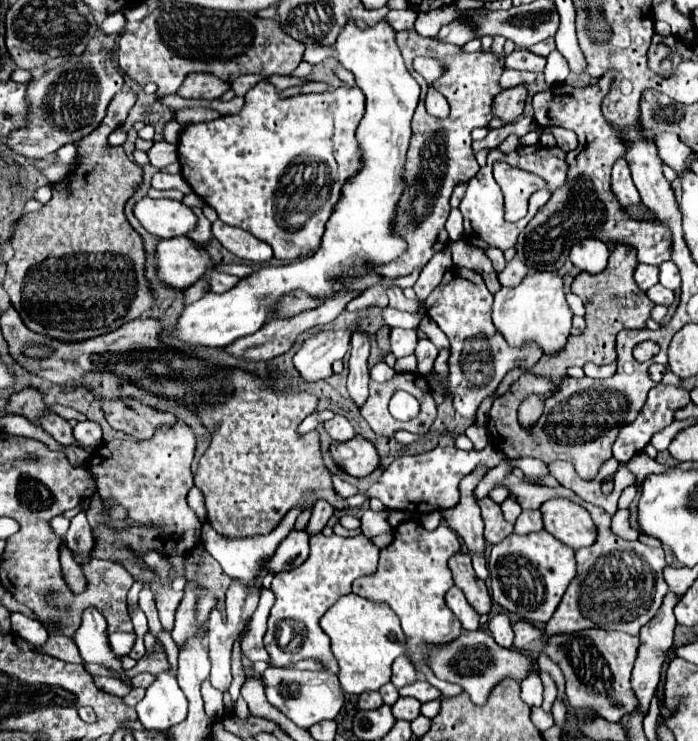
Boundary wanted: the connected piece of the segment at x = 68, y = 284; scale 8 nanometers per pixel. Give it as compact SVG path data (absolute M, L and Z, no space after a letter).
M130 88L116 94L98 130L76 142L78 164L66 178L66 188L52 188L52 200L48 204L44 204L38 212L22 216L14 224L12 248L16 248L16 254L8 262L4 290L24 324L34 332L48 334L52 338L66 338L66 342L76 338L86 340L140 318L146 310L150 310L150 302L154 302L144 278L142 238L124 216L126 200L142 184L142 168L128 160L122 146L108 144L108 134L122 126L136 98L138 94Z

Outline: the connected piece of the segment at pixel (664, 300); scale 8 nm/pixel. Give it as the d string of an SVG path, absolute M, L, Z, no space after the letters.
M660 284L652 286L646 294L650 296L650 300L652 300L654 304L664 304L664 306L670 306L670 304L674 302L674 292L672 292L672 290L668 290L668 288L662 288Z

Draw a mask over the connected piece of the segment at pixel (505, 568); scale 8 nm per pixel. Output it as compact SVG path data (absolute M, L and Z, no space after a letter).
M546 530L532 534L510 534L492 548L488 560L492 580L492 600L508 612L522 616L528 622L546 624L558 608L570 580L576 576L574 550L556 540Z

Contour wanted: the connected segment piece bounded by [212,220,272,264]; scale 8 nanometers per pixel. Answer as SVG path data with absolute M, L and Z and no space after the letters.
M216 220L212 224L212 234L226 250L230 250L234 256L242 260L250 260L258 264L272 260L272 248L242 228L234 228Z

